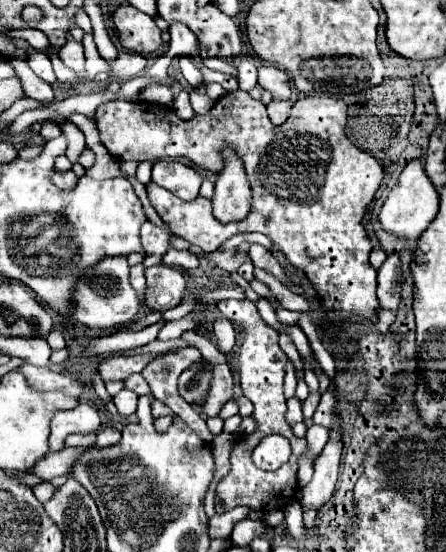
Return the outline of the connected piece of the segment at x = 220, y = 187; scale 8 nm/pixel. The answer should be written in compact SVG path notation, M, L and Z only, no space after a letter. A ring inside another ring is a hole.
M233 146L221 152L223 170L217 174L213 194L213 216L221 222L243 220L251 210L251 190L245 166Z

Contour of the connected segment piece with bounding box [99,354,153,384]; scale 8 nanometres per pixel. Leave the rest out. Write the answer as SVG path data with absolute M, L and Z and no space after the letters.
M141 354L134 356L123 356L123 358L113 358L101 364L101 380L113 382L113 380L123 380L125 376L133 374L133 372L141 372L149 362L151 362L153 354Z

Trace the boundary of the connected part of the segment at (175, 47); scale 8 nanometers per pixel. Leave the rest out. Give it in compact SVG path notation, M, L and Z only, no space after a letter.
M171 24L169 34L169 56L195 56L199 44L195 34L185 24Z

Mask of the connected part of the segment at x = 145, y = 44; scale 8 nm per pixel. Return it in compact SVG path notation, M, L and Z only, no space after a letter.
M119 6L113 14L113 20L124 48L142 55L161 48L161 30L145 12L133 6Z

